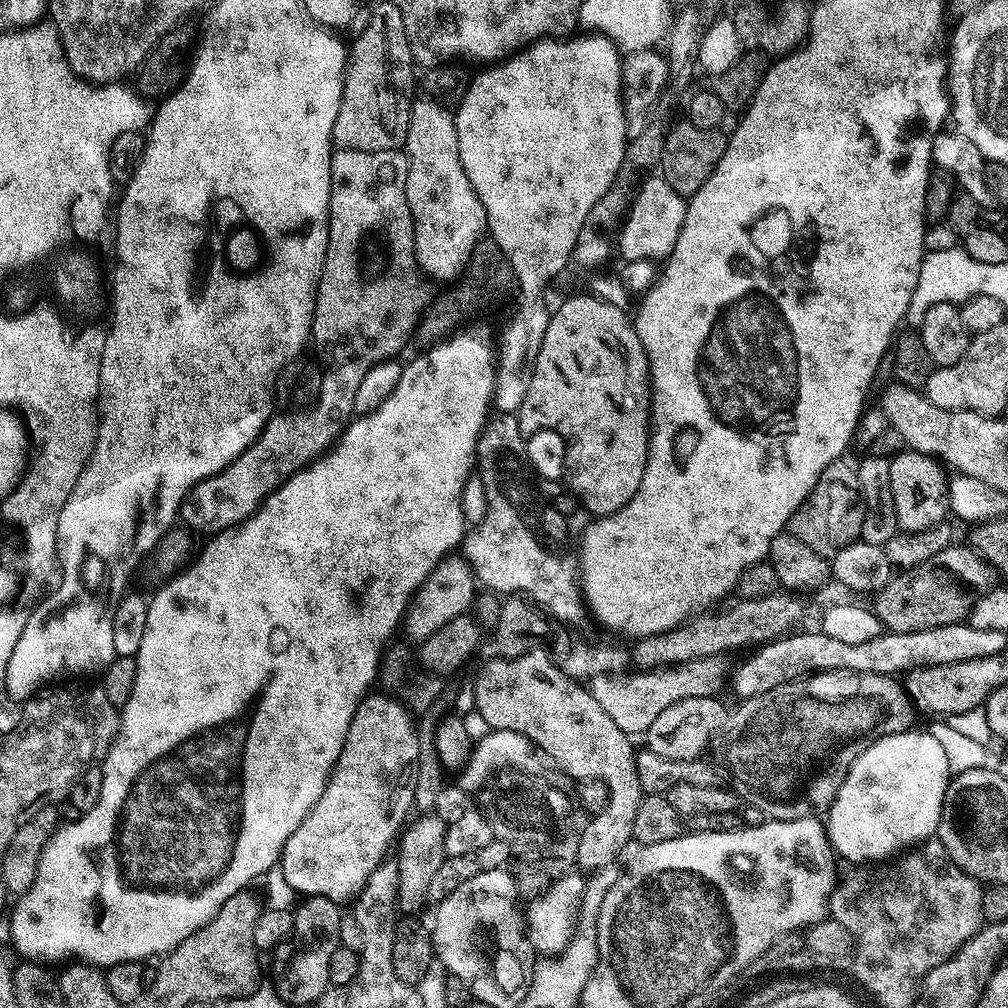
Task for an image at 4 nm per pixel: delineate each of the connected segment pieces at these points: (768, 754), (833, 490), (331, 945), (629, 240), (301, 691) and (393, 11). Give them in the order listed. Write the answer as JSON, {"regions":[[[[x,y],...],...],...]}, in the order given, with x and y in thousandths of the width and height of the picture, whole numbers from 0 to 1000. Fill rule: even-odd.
{"regions":[[[[836,663],[835,665],[827,665],[826,667],[811,667],[803,669],[785,679],[777,679],[768,685],[760,685],[760,688],[752,688],[751,690],[741,691],[737,695],[738,698],[730,707],[725,707],[724,718],[726,714],[726,723],[723,724],[722,730],[722,762],[726,765],[725,781],[731,790],[739,799],[743,798],[746,802],[751,802],[755,806],[755,811],[763,813],[795,813],[796,812],[804,812],[808,808],[820,807],[821,801],[827,796],[827,792],[831,788],[831,784],[835,780],[835,776],[839,772],[839,768],[843,764],[843,760],[851,751],[856,748],[868,734],[874,734],[876,730],[887,730],[892,726],[900,726],[906,721],[905,706],[907,707],[907,699],[905,691],[901,689],[898,680],[892,679],[892,674],[884,671],[874,672],[875,689],[871,687],[859,685],[860,672],[856,667],[844,667]]],[[[837,454],[826,456],[824,460],[817,463],[812,478],[806,483],[804,490],[796,498],[796,502],[790,504],[789,510],[782,515],[780,521],[783,529],[790,531],[800,542],[818,554],[823,554],[828,548],[838,544],[840,540],[848,540],[853,536],[853,527],[859,505],[857,496],[853,492],[849,465],[844,459],[841,461],[839,457],[840,455]]],[[[308,889],[299,892],[298,902],[292,905],[292,933],[298,936],[298,941],[290,948],[286,956],[286,981],[281,981],[283,997],[313,997],[317,987],[325,983],[327,977],[327,946],[338,939],[337,911],[338,898],[322,889]]],[[[640,178],[634,184],[634,190],[631,191],[622,217],[613,231],[613,250],[619,253],[620,259],[655,260],[666,254],[669,244],[673,240],[673,232],[679,223],[679,213],[683,211],[680,195],[670,190],[662,178],[642,179]]],[[[378,405],[373,406],[372,409],[354,412],[341,426],[340,432],[337,433],[337,436],[324,451],[306,461],[299,468],[293,468],[276,486],[272,486],[262,495],[258,505],[251,512],[245,512],[240,519],[234,520],[231,524],[217,525],[211,531],[214,533],[203,542],[198,553],[196,550],[185,566],[173,571],[156,586],[160,587],[155,592],[151,591],[148,594],[144,633],[141,635],[140,643],[134,649],[136,661],[133,685],[129,688],[129,692],[121,699],[119,723],[115,729],[115,735],[111,737],[111,742],[101,755],[100,790],[91,803],[76,809],[76,813],[71,813],[68,817],[61,816],[57,820],[48,836],[45,837],[44,842],[41,843],[36,873],[16,893],[16,902],[12,905],[12,937],[24,947],[21,949],[25,953],[65,952],[63,954],[82,954],[88,958],[110,958],[126,952],[145,952],[169,945],[173,942],[173,938],[185,935],[185,931],[188,931],[188,927],[192,927],[200,919],[204,919],[204,915],[208,915],[208,911],[212,911],[212,907],[216,907],[216,903],[220,903],[224,891],[243,884],[249,878],[246,877],[249,873],[256,872],[261,865],[266,865],[273,857],[275,860],[279,856],[282,840],[288,831],[288,827],[292,827],[292,823],[296,823],[296,819],[300,819],[300,815],[304,812],[304,808],[308,808],[312,796],[315,796],[315,792],[319,792],[319,784],[325,779],[325,773],[329,770],[329,762],[335,756],[335,748],[339,748],[339,740],[343,736],[343,728],[347,724],[347,712],[351,712],[351,704],[355,704],[358,694],[366,689],[368,683],[365,682],[374,678],[375,668],[379,662],[379,652],[383,646],[383,640],[386,638],[384,635],[389,631],[389,626],[392,623],[394,626],[398,622],[401,609],[405,606],[409,592],[412,591],[417,578],[429,568],[430,562],[449,546],[457,543],[462,531],[462,523],[460,524],[460,504],[456,501],[456,491],[460,488],[460,479],[464,476],[464,467],[467,466],[468,468],[473,459],[472,439],[474,439],[475,433],[485,415],[486,409],[381,409]]],[[[381,2],[370,10],[365,25],[357,32],[357,37],[347,44],[341,92],[335,109],[335,117],[331,121],[329,130],[329,141],[334,148],[346,147],[360,151],[400,148],[409,116],[409,100],[411,98],[409,67],[411,68],[411,61],[407,42],[403,38],[403,26],[399,23],[399,14],[395,14],[395,6]]]]}

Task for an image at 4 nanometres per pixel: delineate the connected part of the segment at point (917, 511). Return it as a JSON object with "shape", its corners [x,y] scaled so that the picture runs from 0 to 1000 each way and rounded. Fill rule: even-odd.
{"shape":[[[904,446],[893,448],[884,453],[884,457],[879,488],[883,493],[883,504],[888,511],[890,521],[899,528],[915,528],[937,518],[942,508],[942,476],[940,472],[937,473],[938,465],[933,457]]]}

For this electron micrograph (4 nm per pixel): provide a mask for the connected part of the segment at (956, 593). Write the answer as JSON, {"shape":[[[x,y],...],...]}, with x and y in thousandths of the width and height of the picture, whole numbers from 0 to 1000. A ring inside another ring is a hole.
{"shape":[[[943,542],[931,549],[928,555],[890,566],[881,576],[881,582],[874,583],[867,591],[867,606],[874,620],[882,627],[903,629],[959,616],[964,608],[965,588],[960,588],[959,581],[937,561],[956,560],[959,556],[958,545]]]}

